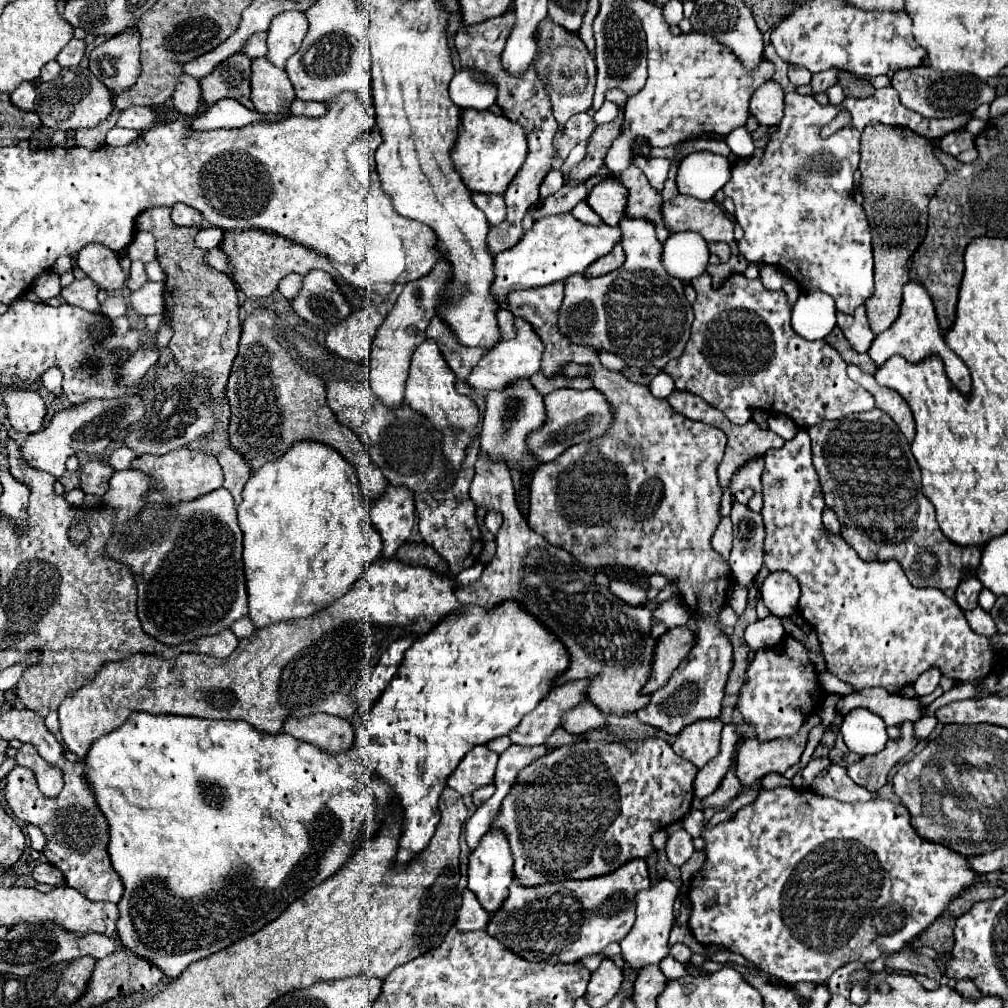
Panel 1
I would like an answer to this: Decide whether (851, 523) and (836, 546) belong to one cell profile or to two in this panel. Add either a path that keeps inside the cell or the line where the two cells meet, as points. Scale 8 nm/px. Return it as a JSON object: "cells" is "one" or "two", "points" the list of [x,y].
{"cells":"two","points":[[840,535],[861,557],[861,560],[897,560],[909,581]]}

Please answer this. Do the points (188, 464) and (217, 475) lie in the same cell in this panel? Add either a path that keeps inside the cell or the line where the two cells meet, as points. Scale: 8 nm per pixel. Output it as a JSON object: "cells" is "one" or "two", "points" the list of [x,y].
{"cells":"one","points":[[203,475]]}

